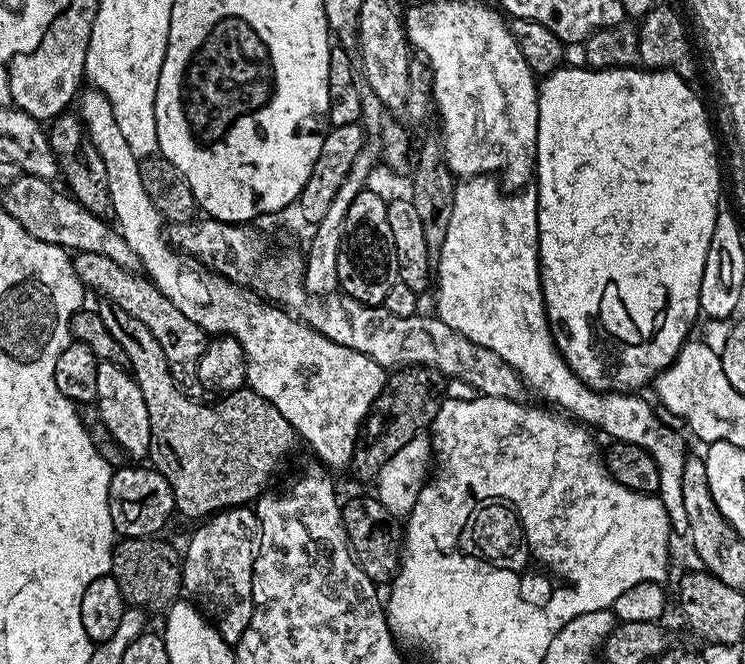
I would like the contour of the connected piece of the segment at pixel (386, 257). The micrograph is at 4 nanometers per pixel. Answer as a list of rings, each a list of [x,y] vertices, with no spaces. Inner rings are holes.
[[[365,190],[354,198],[344,223],[342,246],[338,250],[339,291],[348,300],[357,300],[363,304],[383,305],[390,286],[398,283],[398,254],[394,250],[394,233],[386,218],[388,200],[378,193]]]

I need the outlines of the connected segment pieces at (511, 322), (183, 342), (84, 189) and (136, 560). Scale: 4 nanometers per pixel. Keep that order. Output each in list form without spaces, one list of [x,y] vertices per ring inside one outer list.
[[[495,175],[490,176],[470,176],[461,179],[456,186],[454,194],[454,214],[450,214],[450,227],[446,230],[446,242],[442,242],[438,259],[434,264],[434,284],[440,287],[436,292],[436,308],[435,315],[439,316],[442,322],[446,322],[446,326],[450,326],[460,336],[470,338],[478,346],[486,346],[486,350],[494,350],[494,354],[498,354],[498,358],[502,358],[513,370],[523,378],[524,383],[528,385],[533,393],[538,392],[542,396],[546,396],[557,409],[563,410],[569,417],[575,418],[579,423],[587,426],[589,429],[595,430],[597,433],[605,432],[609,437],[609,441],[630,442],[634,446],[642,446],[642,450],[646,450],[654,458],[654,462],[658,462],[658,474],[660,475],[659,497],[662,506],[668,515],[668,521],[672,523],[671,547],[685,548],[689,547],[688,523],[686,522],[686,509],[682,503],[682,470],[686,459],[686,451],[684,452],[684,440],[671,428],[668,424],[663,424],[656,417],[656,412],[643,400],[643,395],[629,394],[627,392],[595,392],[590,386],[586,386],[576,375],[570,370],[570,366],[564,360],[563,354],[558,350],[556,339],[552,337],[552,328],[548,325],[548,308],[544,304],[544,291],[542,290],[542,282],[540,281],[540,243],[538,242],[538,198],[535,191],[532,190],[516,190],[509,194],[502,187],[501,181]]]
[[[76,252],[72,256],[72,265],[85,289],[101,292],[105,301],[126,310],[126,314],[134,314],[134,318],[138,318],[138,322],[158,338],[158,346],[162,346],[162,354],[166,354],[174,379],[180,382],[197,375],[206,347],[206,334],[197,324],[190,322],[190,318],[186,318],[186,314],[182,314],[182,310],[178,310],[178,306],[174,306],[174,302],[170,302],[170,298],[166,298],[166,294],[162,294],[150,279],[139,271],[118,266],[118,262],[106,258],[106,254]]]
[[[61,113],[51,121],[48,133],[48,140],[60,167],[61,177],[66,180],[67,191],[84,209],[90,210],[95,217],[111,221],[114,214],[113,203],[110,200],[110,182],[107,181],[106,164],[89,138],[83,121],[75,113]]]
[[[129,536],[112,549],[112,571],[125,605],[147,609],[148,604],[167,606],[182,592],[182,556],[172,544],[150,536]]]

